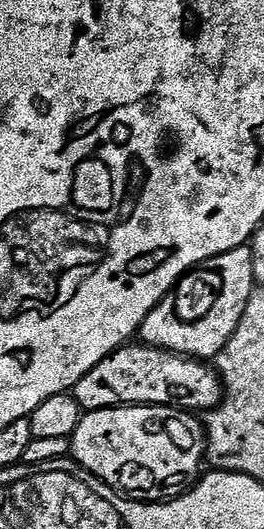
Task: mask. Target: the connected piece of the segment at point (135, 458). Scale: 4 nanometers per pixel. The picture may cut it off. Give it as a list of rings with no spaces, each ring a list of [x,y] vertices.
[[[126,405],[86,412],[71,438],[71,457],[111,488],[143,501],[167,501],[197,484],[207,461],[205,427],[192,412],[172,405]]]

